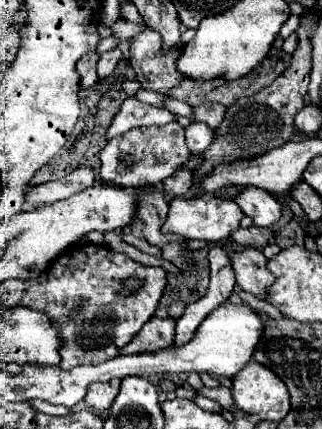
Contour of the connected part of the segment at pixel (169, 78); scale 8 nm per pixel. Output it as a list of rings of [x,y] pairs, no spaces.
[[[146,28],[130,40],[128,64],[134,68],[136,80],[142,88],[164,94],[184,80],[176,68],[178,56],[180,50],[162,52],[160,34],[152,28]]]

